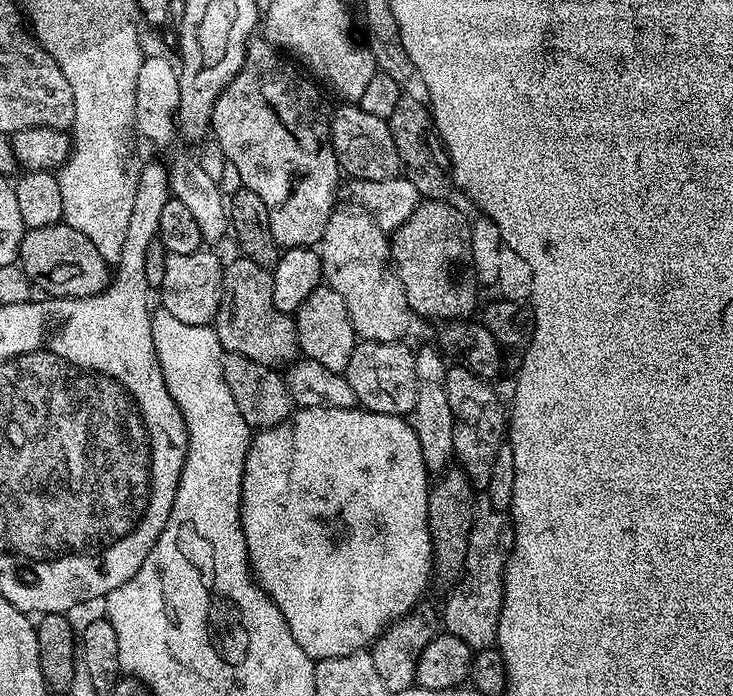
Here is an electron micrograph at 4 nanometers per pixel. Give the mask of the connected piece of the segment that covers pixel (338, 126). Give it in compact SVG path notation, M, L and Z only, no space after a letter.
M344 102L339 106L341 108L337 112L335 109L330 116L330 138L341 173L353 181L382 182L395 177L401 166L398 146L394 146L394 134L390 134L388 121L366 113L356 102Z

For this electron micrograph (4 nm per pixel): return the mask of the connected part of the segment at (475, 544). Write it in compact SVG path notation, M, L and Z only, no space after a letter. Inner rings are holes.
M481 499L472 517L472 529L470 538L466 542L466 562L464 573L456 581L454 587L447 593L448 601L444 604L444 625L443 631L448 632L454 638L462 638L466 646L474 650L490 648L495 645L498 634L498 614L502 610L502 598L504 597L504 564L512 552L514 546L514 530L507 511L500 511L491 506L487 499Z

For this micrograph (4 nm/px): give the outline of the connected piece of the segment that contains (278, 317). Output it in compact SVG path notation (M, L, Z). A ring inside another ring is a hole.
M235 259L224 264L222 316L228 320L220 318L214 324L223 351L234 356L245 356L254 362L265 364L267 368L291 364L300 352L296 321L289 313L274 306L271 271L258 266L258 262Z

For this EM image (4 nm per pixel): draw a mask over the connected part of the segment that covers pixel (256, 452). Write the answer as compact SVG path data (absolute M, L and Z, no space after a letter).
M359 406L355 408L301 408L293 411L283 424L261 428L252 437L246 454L242 478L240 521L244 527L248 566L260 589L282 610L294 642L306 650L314 662L329 660L367 649L381 638L384 627L397 618L404 618L415 609L432 580L432 539L428 529L428 494L430 471L424 464L422 448L411 423L403 416L378 414Z

